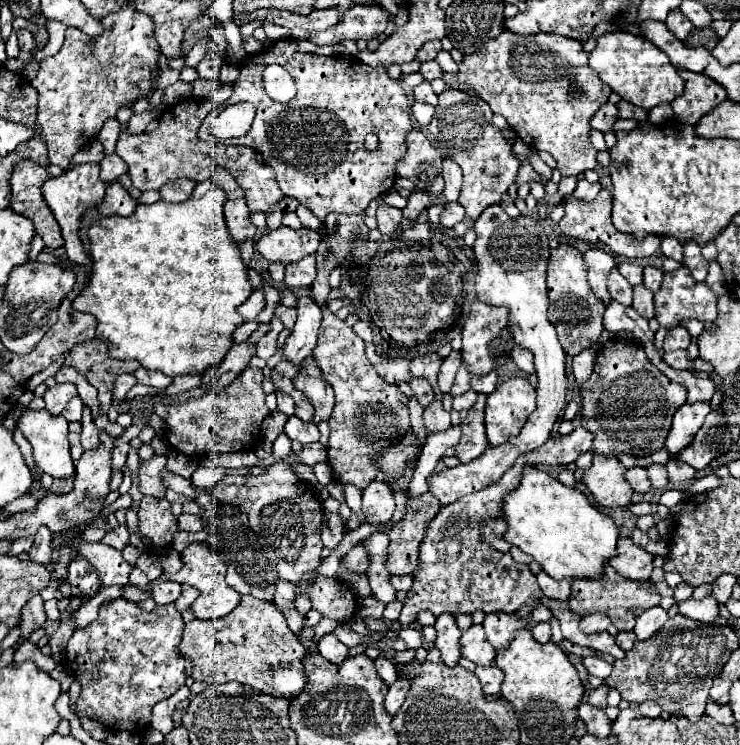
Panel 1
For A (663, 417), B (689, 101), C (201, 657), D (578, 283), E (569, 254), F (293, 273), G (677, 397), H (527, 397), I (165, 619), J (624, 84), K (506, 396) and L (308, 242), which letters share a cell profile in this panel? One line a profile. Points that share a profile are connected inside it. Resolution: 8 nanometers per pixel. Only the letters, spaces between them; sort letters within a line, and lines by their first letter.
A G
B
C
D E
F
H K
I
J
L

